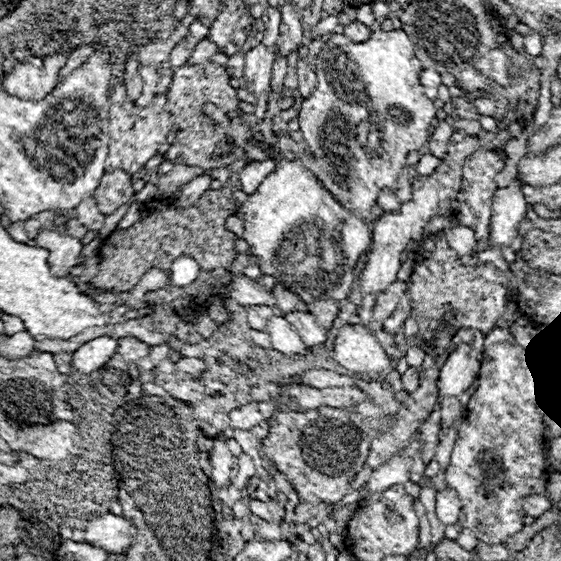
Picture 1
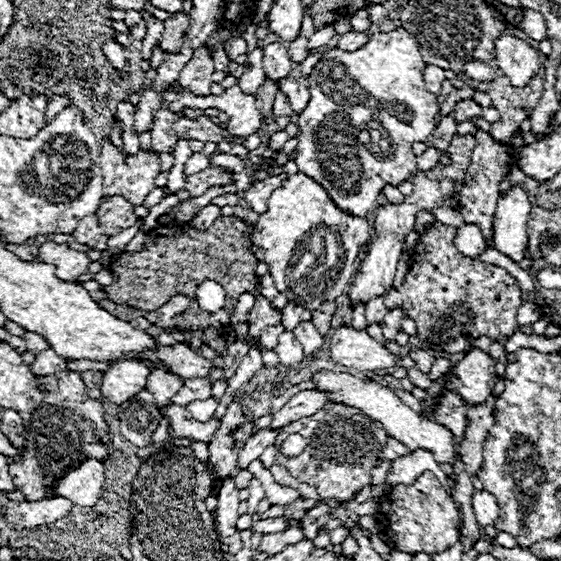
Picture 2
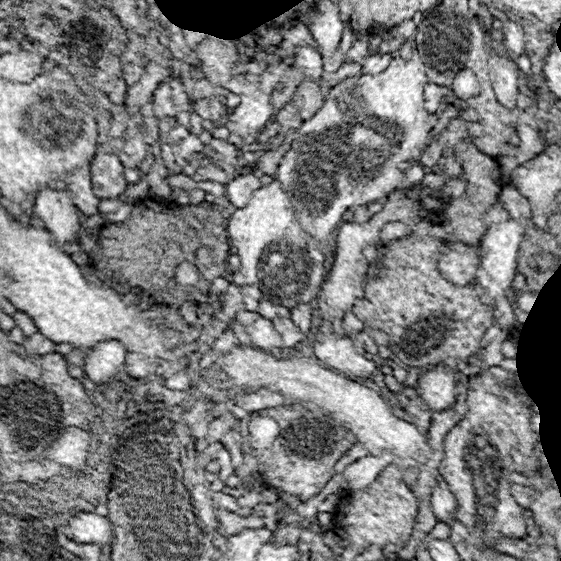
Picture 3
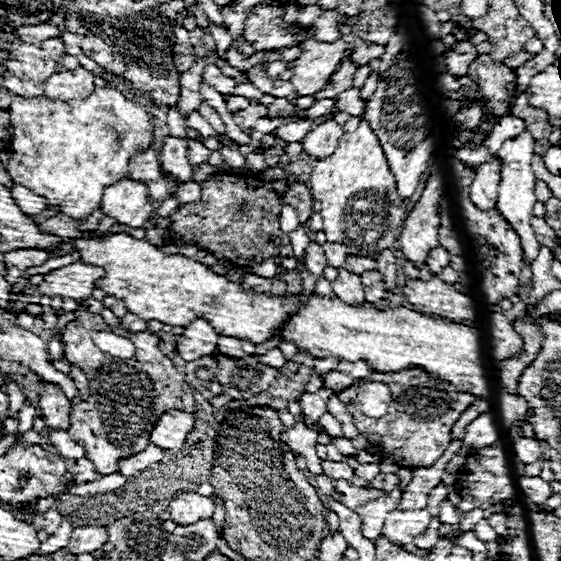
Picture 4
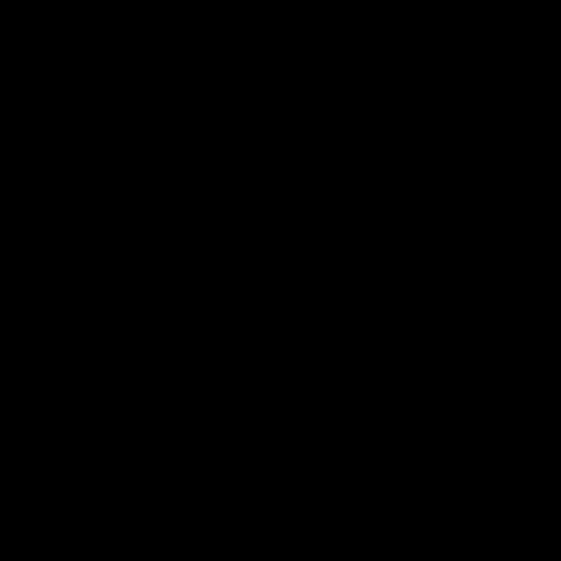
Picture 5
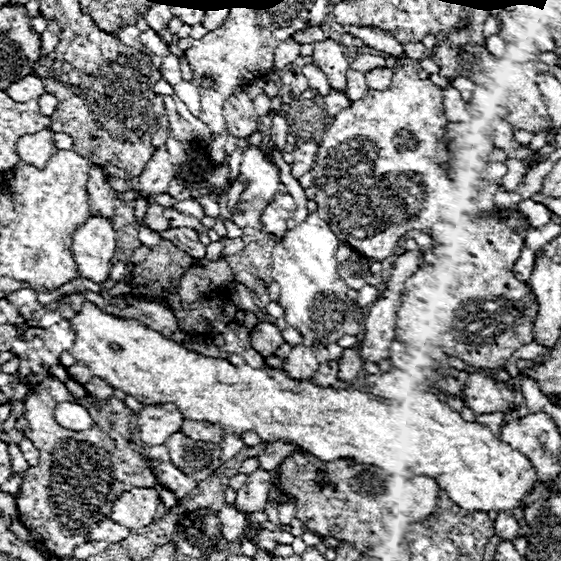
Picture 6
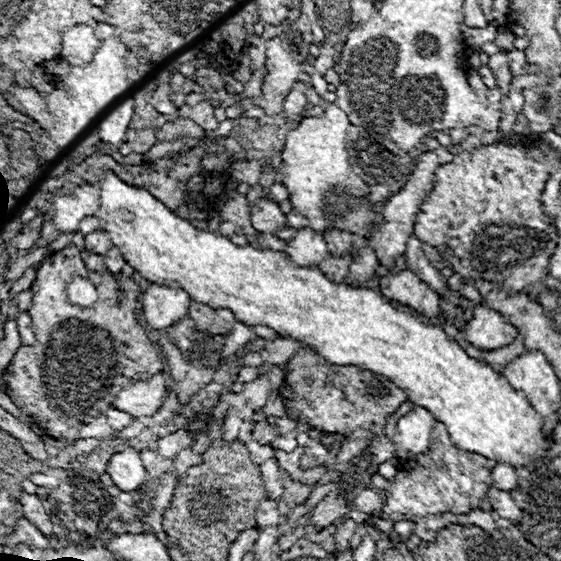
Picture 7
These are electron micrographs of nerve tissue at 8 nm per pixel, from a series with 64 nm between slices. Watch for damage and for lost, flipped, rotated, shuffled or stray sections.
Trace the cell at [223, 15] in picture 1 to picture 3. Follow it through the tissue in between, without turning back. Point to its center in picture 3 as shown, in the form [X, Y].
[217, 54]

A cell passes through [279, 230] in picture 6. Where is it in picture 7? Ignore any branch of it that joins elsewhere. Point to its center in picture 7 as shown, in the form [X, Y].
[296, 103]

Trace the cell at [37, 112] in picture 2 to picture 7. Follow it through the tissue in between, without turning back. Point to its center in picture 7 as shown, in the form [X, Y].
[80, 46]

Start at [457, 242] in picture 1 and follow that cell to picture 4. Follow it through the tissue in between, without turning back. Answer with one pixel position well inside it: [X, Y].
[487, 177]

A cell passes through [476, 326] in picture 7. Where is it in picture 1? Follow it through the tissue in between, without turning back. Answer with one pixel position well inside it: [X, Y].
[462, 370]

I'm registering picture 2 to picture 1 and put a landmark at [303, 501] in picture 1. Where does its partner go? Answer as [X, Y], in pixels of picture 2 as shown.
[325, 493]

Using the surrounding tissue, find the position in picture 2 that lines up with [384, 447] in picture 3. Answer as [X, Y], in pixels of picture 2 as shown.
[418, 450]

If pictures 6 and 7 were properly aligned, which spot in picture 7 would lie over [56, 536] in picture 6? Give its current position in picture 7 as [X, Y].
[48, 415]

